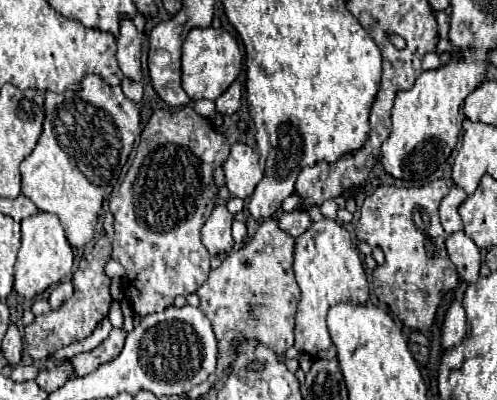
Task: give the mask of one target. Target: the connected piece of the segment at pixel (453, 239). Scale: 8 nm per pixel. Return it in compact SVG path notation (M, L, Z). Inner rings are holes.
M451 233L445 241L447 247L447 255L453 261L453 265L457 267L459 275L467 281L473 283L479 277L479 265L481 265L481 255L477 245L463 233Z

